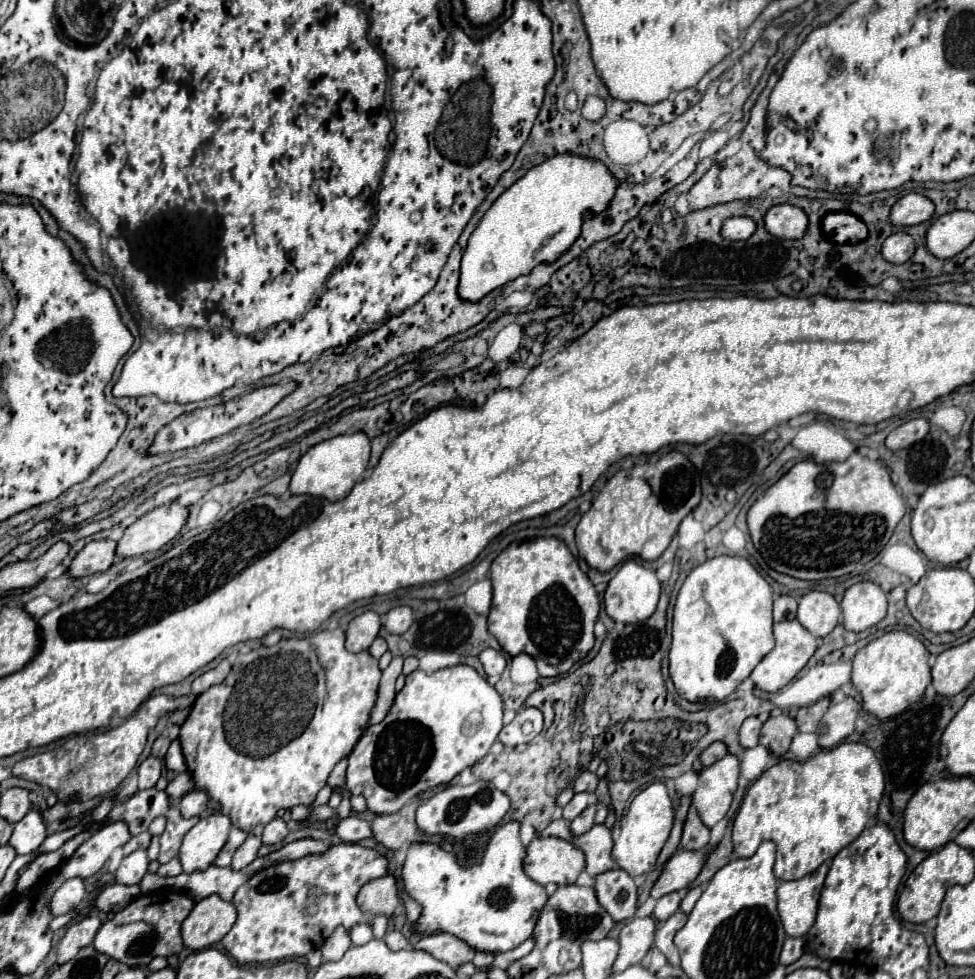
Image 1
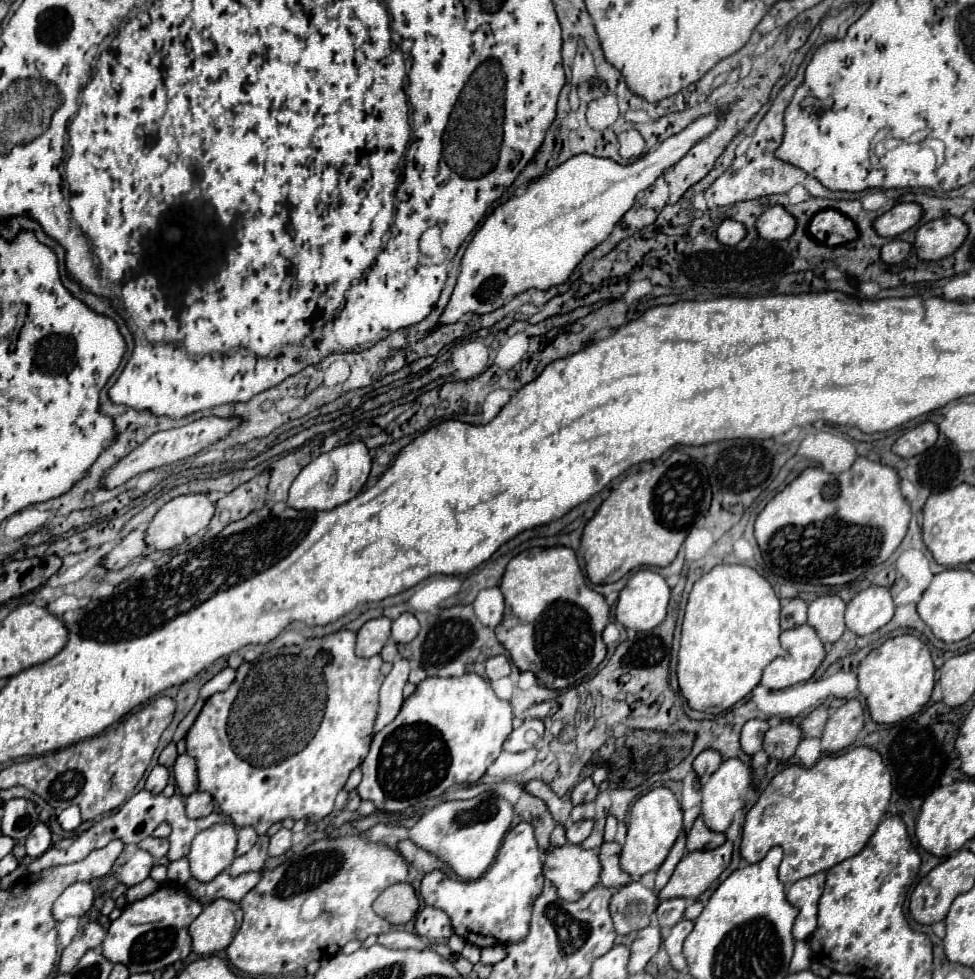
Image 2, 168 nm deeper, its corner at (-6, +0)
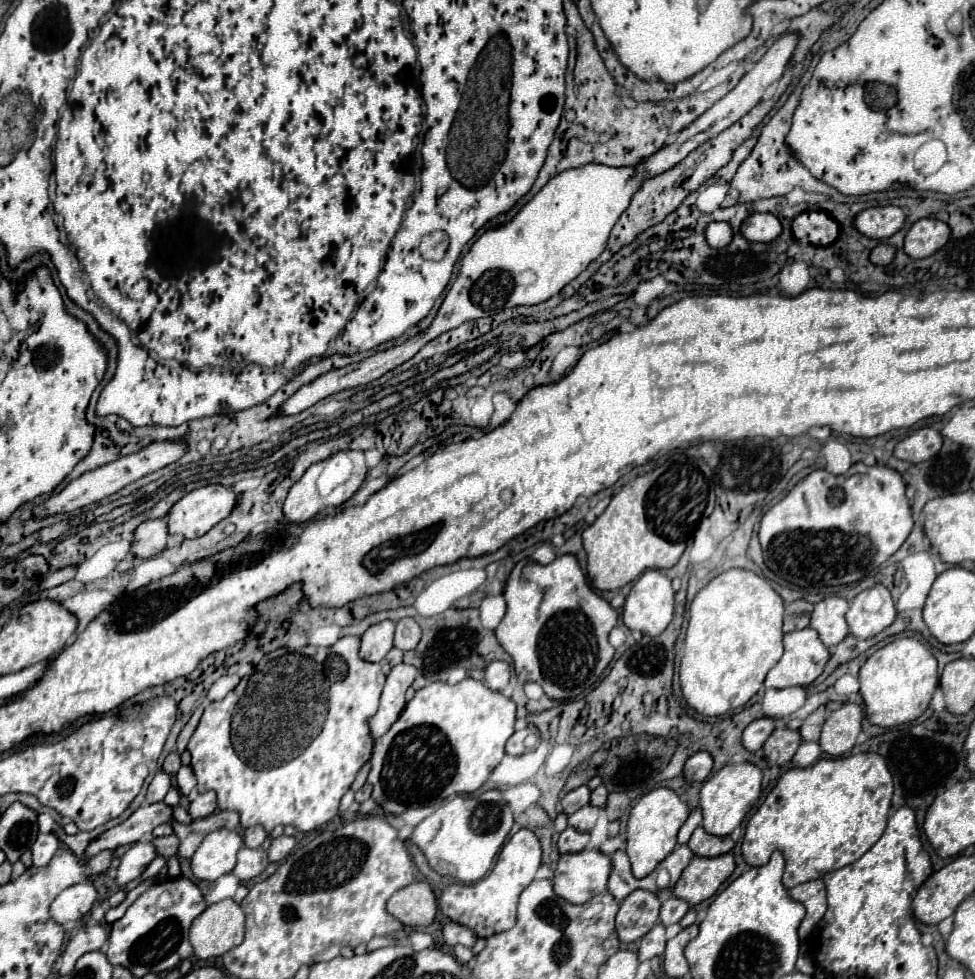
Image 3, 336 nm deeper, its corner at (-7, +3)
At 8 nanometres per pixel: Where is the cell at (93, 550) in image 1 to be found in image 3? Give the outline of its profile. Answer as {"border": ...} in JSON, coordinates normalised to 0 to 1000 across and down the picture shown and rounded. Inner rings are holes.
{"border":[[[168,530],[148,532],[137,542],[133,565],[146,571],[162,567],[170,559],[170,549],[172,549],[172,540],[168,536]]]}

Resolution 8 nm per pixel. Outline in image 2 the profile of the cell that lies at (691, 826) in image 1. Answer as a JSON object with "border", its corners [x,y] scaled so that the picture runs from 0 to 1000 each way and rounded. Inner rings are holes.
{"border":[[[717,834],[709,846],[709,850],[705,852],[705,868],[713,870],[713,868],[729,868],[729,866],[737,866],[744,860],[744,852],[737,850],[729,850],[723,842],[721,836]]]}

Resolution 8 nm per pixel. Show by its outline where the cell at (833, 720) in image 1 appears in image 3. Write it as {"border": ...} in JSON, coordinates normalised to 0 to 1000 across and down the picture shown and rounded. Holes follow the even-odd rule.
{"border":[[[868,718],[857,724],[845,739],[841,751],[843,769],[859,773],[870,769],[878,761],[878,753],[884,747],[884,722]]]}

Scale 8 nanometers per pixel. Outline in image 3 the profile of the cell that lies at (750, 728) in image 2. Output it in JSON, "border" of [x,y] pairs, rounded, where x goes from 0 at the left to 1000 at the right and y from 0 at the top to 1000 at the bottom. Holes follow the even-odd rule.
{"border":[[[782,732],[782,734],[775,734],[771,736],[765,745],[763,745],[763,751],[761,751],[761,761],[767,765],[767,767],[777,767],[784,757],[788,755],[788,751],[794,747],[794,736],[790,732]]]}

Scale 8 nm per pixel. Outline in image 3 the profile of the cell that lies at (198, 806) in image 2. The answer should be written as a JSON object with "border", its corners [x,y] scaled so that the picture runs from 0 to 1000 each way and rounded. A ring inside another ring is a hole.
{"border":[[[211,808],[211,810],[205,810],[195,820],[195,826],[193,828],[195,828],[197,837],[205,837],[205,835],[217,832],[222,826],[224,826],[224,822],[222,822],[222,810],[219,808]]]}

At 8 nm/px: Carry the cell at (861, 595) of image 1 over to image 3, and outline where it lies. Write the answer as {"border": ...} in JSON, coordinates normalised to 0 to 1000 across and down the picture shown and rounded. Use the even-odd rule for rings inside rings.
{"border":[[[907,598],[886,602],[876,610],[868,626],[872,647],[880,653],[892,653],[915,638],[919,632],[919,620],[913,604]]]}

